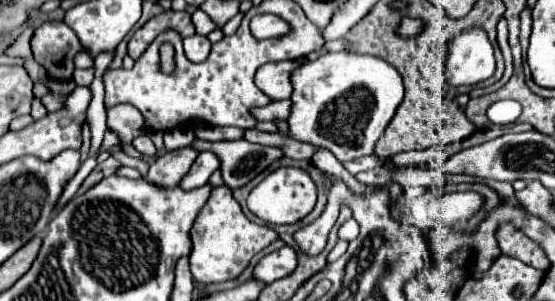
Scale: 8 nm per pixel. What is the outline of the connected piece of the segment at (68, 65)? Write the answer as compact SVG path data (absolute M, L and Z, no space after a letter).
M63 21L43 23L31 37L31 49L35 61L43 63L53 79L71 79L73 57L83 51L75 33Z

